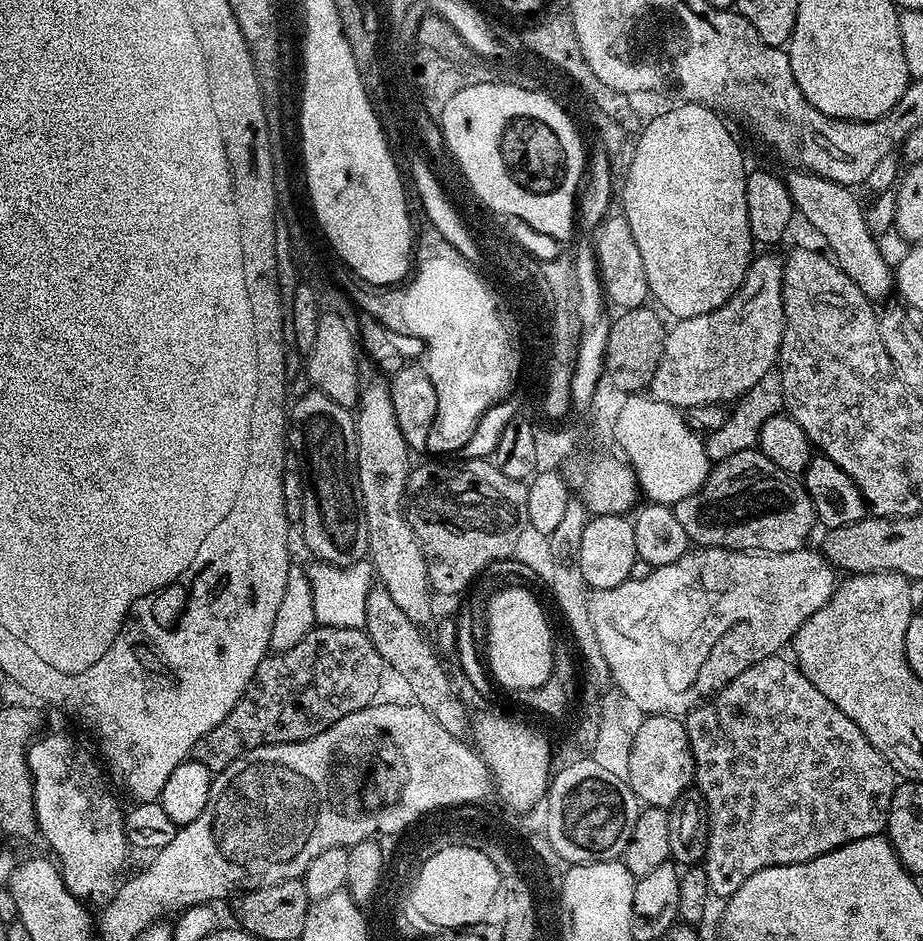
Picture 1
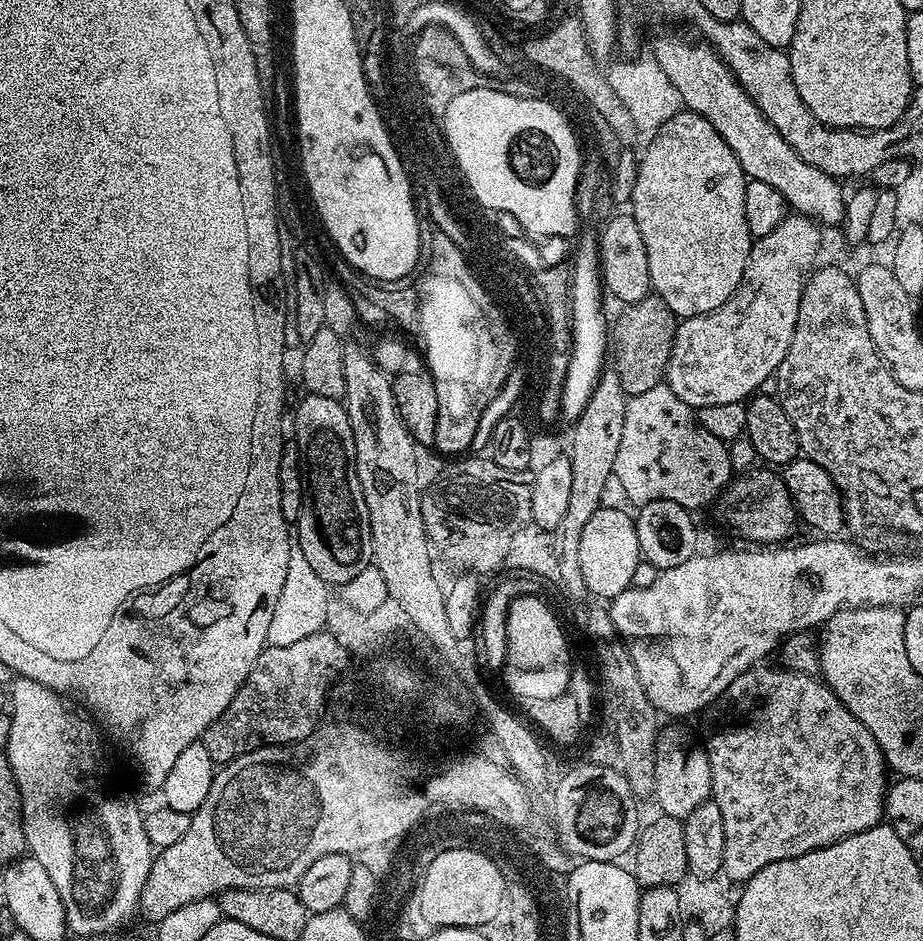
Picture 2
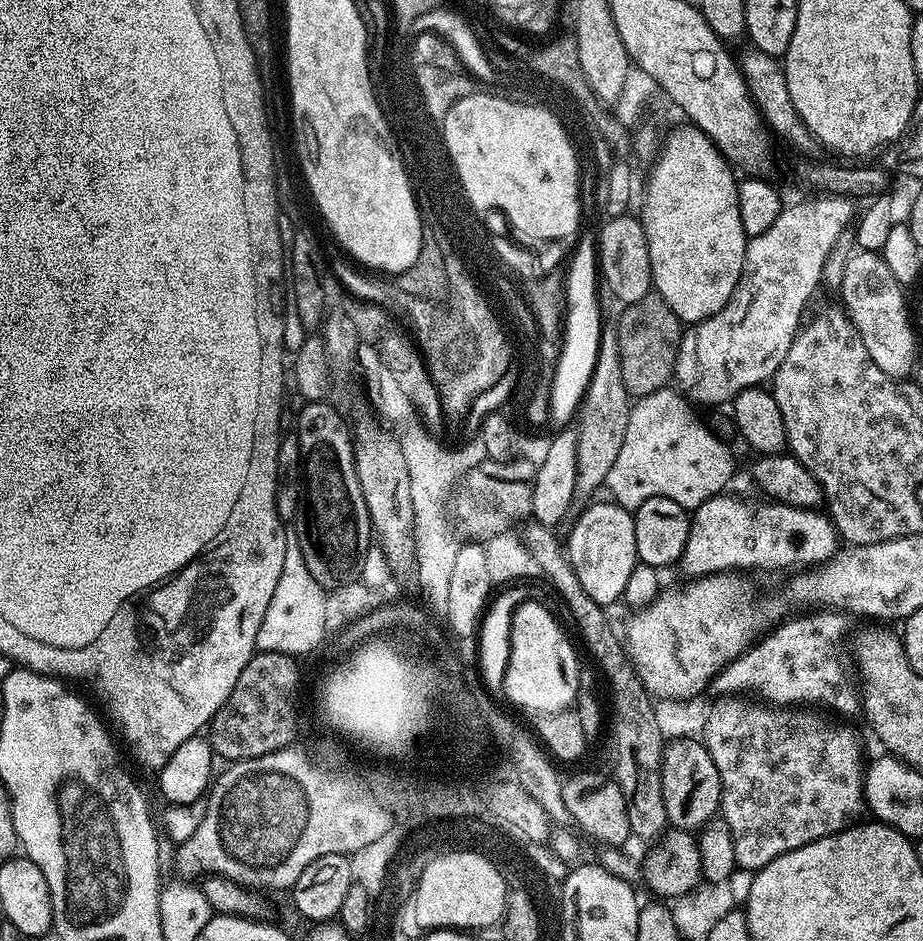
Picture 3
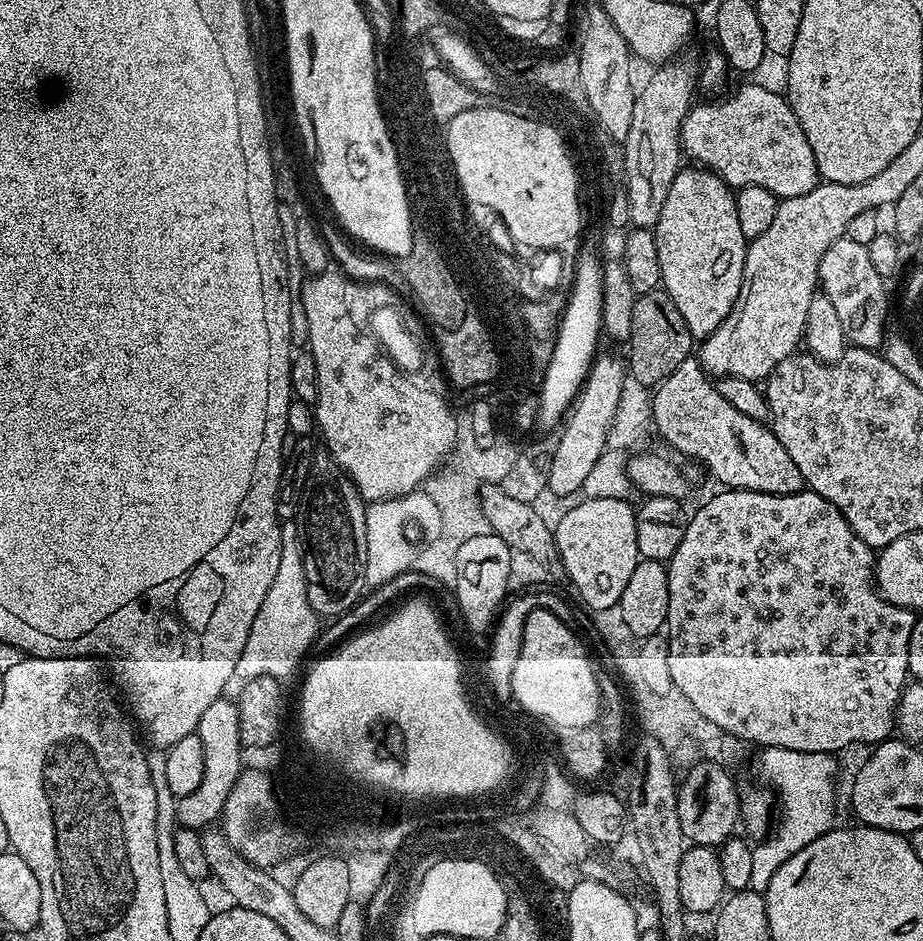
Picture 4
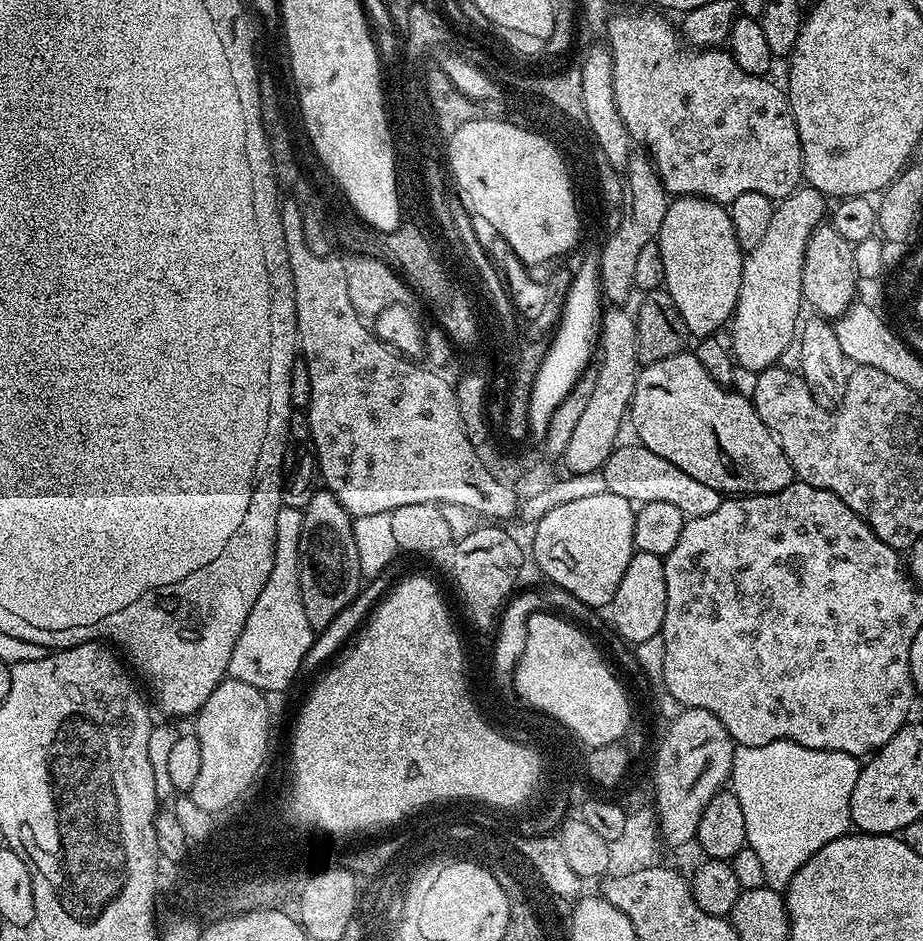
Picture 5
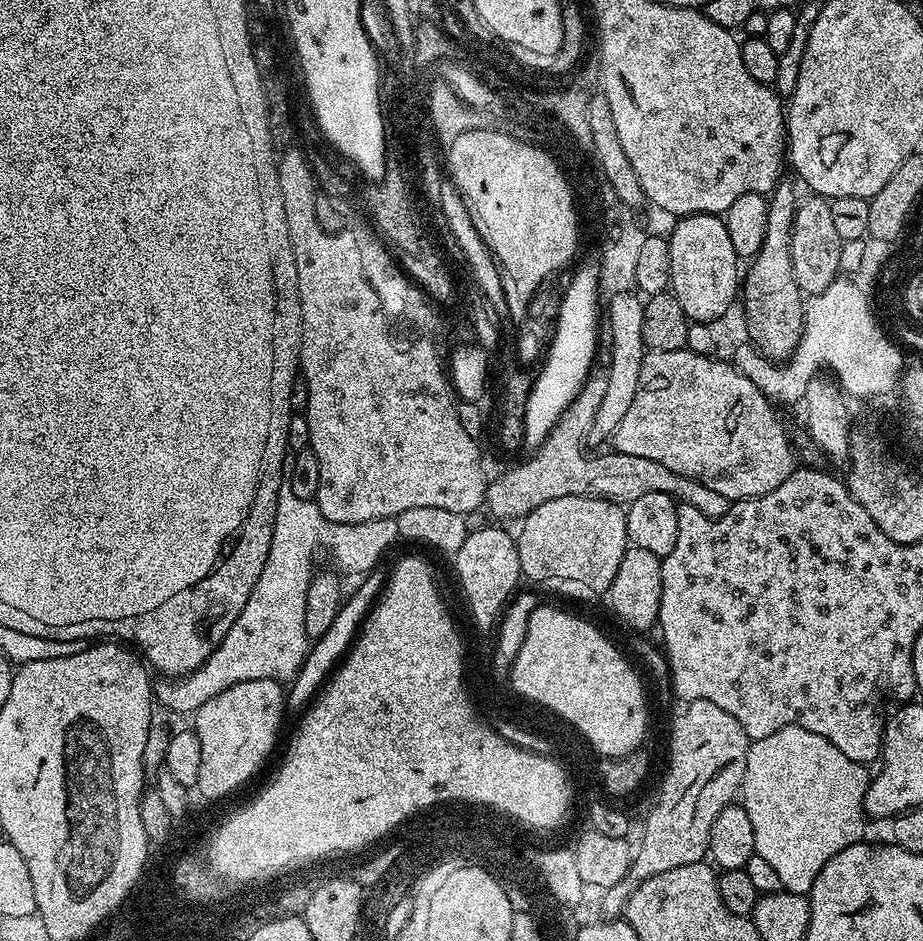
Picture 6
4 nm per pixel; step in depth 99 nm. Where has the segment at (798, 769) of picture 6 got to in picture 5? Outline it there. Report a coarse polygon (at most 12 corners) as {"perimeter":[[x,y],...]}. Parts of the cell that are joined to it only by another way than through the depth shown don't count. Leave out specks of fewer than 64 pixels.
{"perimeter":[[792,740],[737,747],[747,847],[783,893],[853,827],[862,764]]}

